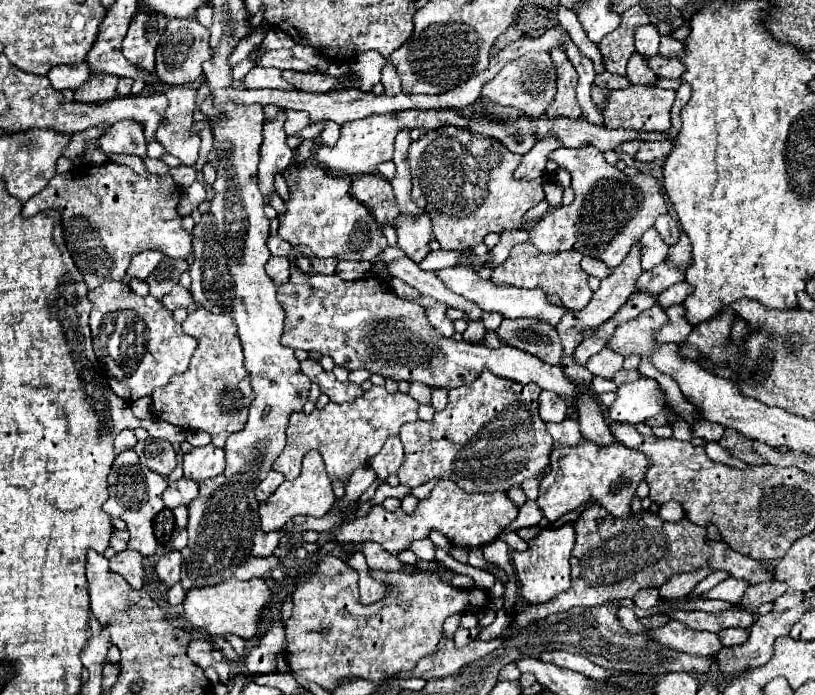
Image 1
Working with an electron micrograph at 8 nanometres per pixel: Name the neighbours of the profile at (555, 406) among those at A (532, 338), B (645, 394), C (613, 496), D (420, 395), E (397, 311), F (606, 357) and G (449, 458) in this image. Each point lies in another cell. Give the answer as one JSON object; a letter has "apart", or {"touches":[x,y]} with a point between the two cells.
{"A":"apart","B":"apart","C":"apart","D":"apart","E":{"touches":[556,394]},"F":"apart","G":{"touches":[540,417]}}

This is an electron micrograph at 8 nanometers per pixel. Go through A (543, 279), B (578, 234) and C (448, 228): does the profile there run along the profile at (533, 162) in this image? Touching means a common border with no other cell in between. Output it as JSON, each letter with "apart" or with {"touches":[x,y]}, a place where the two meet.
{"A":"apart","B":{"touches":[553,150]},"C":{"touches":[524,179]}}

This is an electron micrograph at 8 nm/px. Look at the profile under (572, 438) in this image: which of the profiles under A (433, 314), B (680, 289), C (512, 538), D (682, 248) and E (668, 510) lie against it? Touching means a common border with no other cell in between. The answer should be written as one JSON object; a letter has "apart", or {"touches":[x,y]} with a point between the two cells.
{"A":"apart","B":"apart","C":"apart","D":"apart","E":"apart"}

